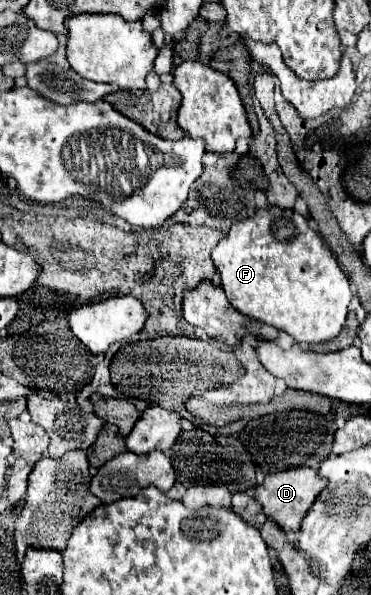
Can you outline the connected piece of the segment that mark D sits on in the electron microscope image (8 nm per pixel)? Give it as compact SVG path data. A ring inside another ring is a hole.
M298 466L298 468L267 474L264 484L258 486L254 494L256 494L256 500L262 504L266 516L272 516L284 528L286 538L290 542L296 542L298 528L306 512L310 510L310 504L314 504L314 500L318 498L318 492L322 492L324 488L326 488L326 478L318 476L318 472L308 466Z

